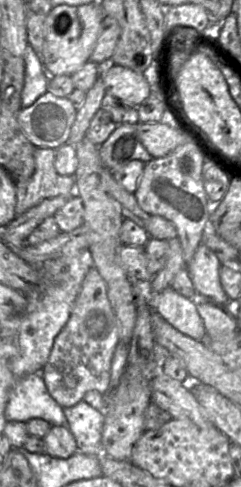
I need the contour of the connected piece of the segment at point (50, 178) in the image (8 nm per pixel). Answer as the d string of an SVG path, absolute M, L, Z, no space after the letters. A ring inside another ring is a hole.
M37 147L34 152L35 170L33 175L24 181L16 182L16 216L23 214L46 199L61 195L75 194L75 176L60 175L55 169L56 151L51 148Z

